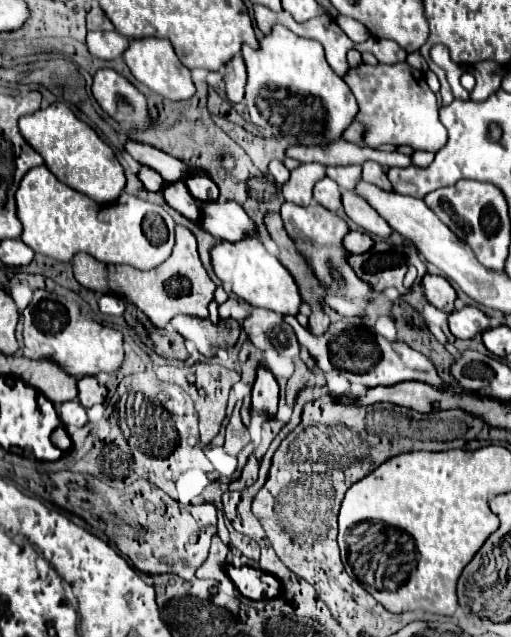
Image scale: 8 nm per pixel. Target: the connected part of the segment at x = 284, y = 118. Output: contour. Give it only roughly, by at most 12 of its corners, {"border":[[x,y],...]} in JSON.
{"border":[[316,40],[242,48],[252,124],[328,146],[358,104]]}

